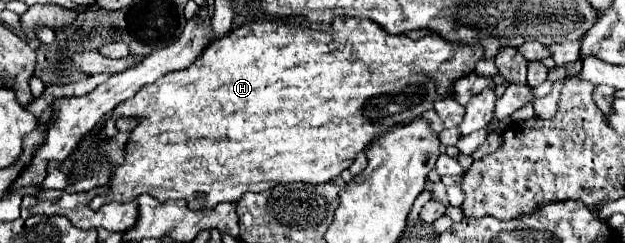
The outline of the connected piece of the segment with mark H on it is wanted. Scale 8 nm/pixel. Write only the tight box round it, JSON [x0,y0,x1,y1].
[91,19,483,209]

